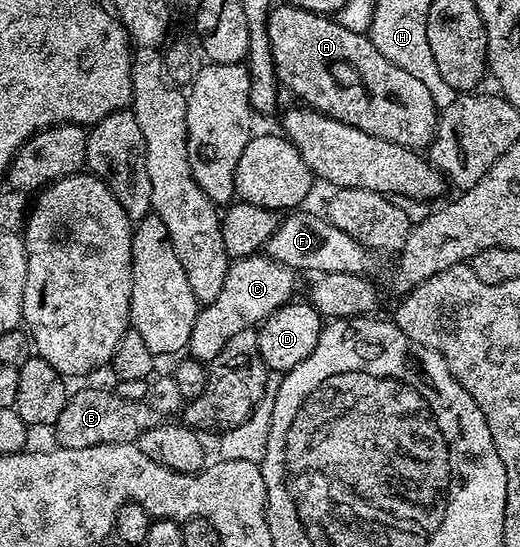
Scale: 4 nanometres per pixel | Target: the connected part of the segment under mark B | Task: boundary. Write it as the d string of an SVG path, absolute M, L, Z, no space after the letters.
M85 388L82 392L74 391L63 406L57 423L52 425L51 432L62 448L83 450L87 446L104 444L136 444L144 432L151 430L163 418L145 400L128 401L120 396L117 390L108 392L105 388Z

